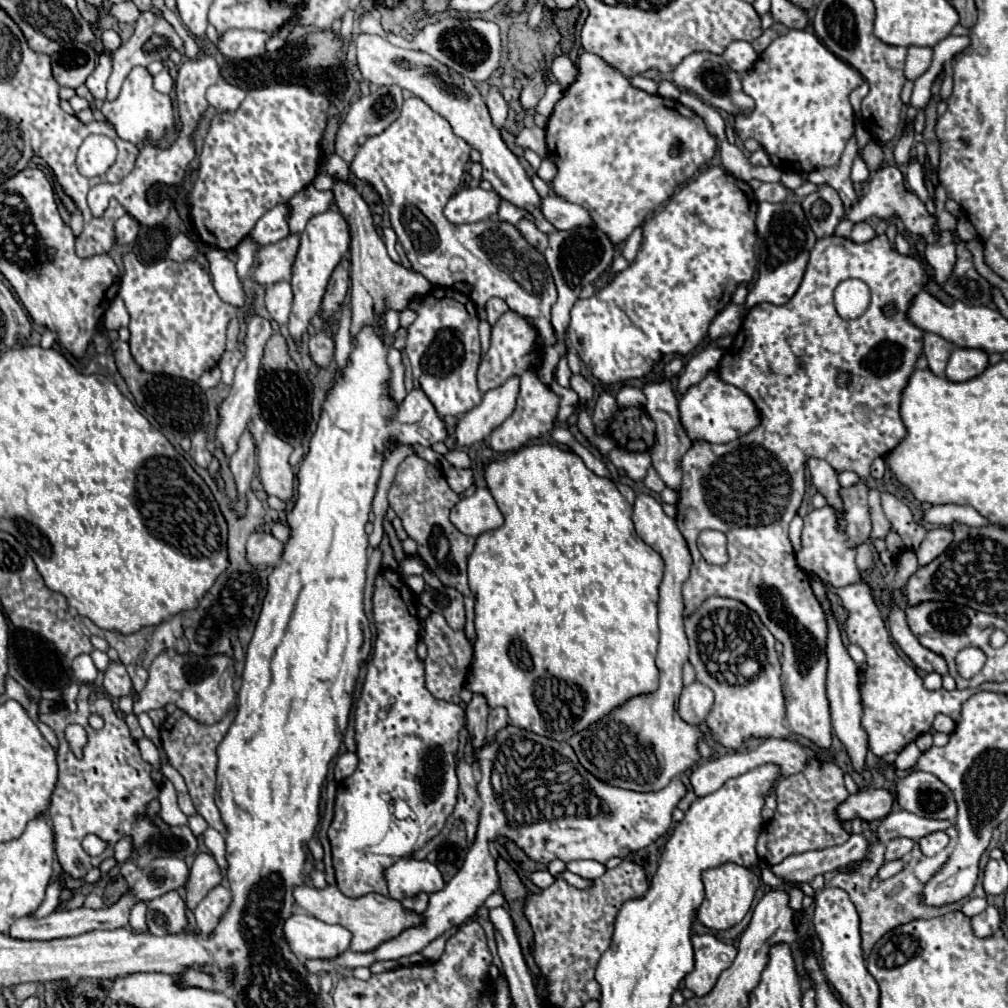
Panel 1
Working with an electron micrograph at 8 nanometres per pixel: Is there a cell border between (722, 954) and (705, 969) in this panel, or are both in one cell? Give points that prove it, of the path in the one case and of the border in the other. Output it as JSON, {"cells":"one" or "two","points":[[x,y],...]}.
{"cells":"one","points":[[720,964]]}

